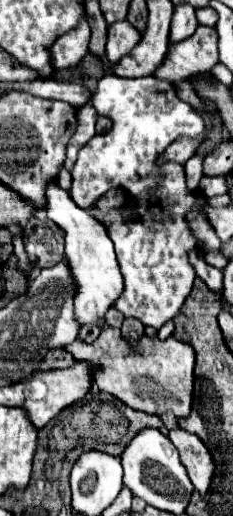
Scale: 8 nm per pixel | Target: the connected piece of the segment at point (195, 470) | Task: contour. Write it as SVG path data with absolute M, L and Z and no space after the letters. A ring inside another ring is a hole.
M172 429L168 437L174 443L174 447L178 449L180 461L186 467L186 473L188 473L192 485L202 495L206 495L212 475L214 475L214 461L212 461L210 451L194 433L188 433L184 429Z

